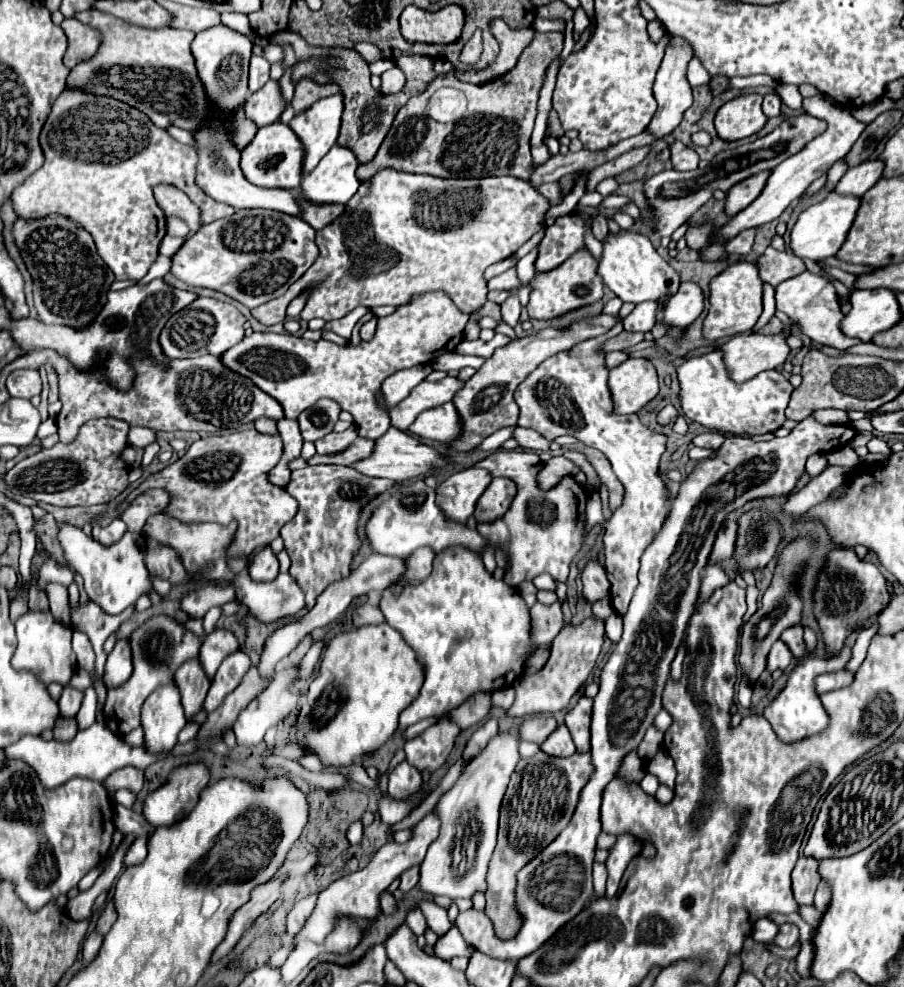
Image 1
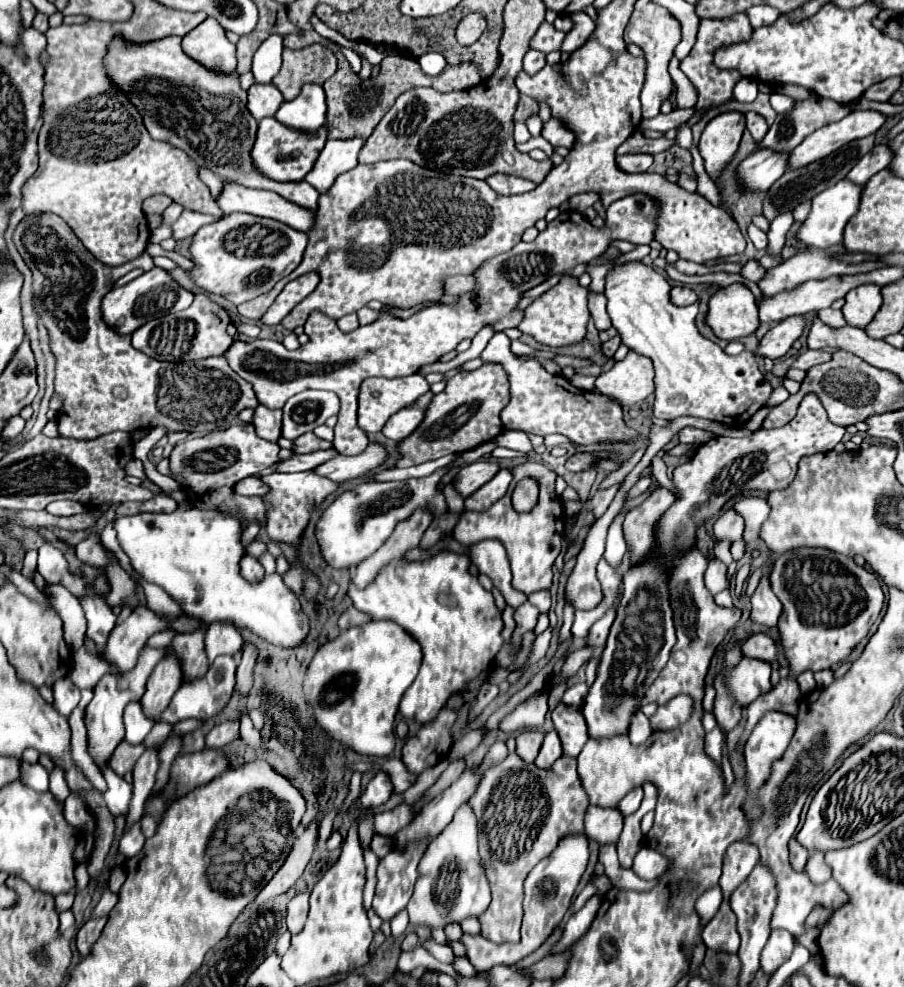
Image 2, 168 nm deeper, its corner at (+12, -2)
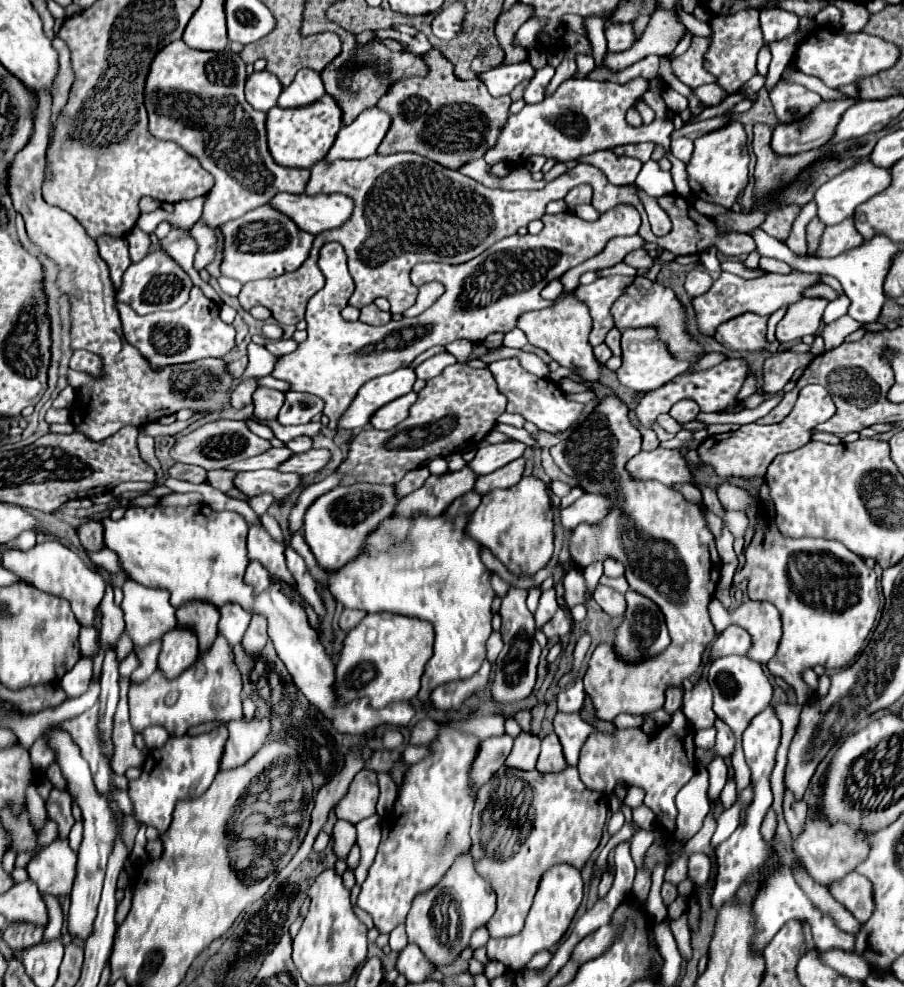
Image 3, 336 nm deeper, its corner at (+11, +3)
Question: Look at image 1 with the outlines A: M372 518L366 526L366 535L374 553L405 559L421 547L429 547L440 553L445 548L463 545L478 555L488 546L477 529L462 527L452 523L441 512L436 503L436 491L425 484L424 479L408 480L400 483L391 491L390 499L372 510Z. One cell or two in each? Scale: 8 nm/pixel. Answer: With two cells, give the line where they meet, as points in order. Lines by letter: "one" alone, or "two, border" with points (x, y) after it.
A: one

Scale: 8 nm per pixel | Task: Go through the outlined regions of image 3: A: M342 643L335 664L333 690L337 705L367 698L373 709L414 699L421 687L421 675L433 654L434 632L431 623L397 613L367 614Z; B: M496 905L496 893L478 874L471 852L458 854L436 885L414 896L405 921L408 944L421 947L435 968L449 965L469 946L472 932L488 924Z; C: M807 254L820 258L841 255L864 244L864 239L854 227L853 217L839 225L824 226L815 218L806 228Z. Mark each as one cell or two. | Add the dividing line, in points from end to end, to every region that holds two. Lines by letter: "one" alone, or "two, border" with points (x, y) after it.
A: one
B: one
C: two, border (825, 226), (814, 249), (815, 255)

